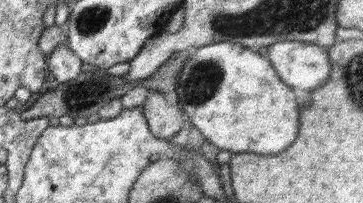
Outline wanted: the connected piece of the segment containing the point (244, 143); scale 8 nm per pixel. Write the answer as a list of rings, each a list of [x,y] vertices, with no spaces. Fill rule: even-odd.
[[[225,41],[192,50],[191,56],[187,57],[185,65],[179,75],[176,92],[177,95],[179,95],[179,106],[183,114],[189,117],[191,123],[195,125],[194,127],[199,130],[209,143],[217,146],[220,150],[229,150],[233,154],[241,152],[269,155],[279,154],[279,152],[287,150],[287,148],[293,144],[293,140],[295,140],[295,136],[297,136],[297,132],[299,132],[299,108],[297,108],[295,94],[293,94],[294,90],[291,90],[288,85],[285,85],[284,82],[280,80],[279,76],[276,74],[276,70],[273,69],[271,62],[267,58],[259,56],[257,50],[243,47],[239,43]]]

